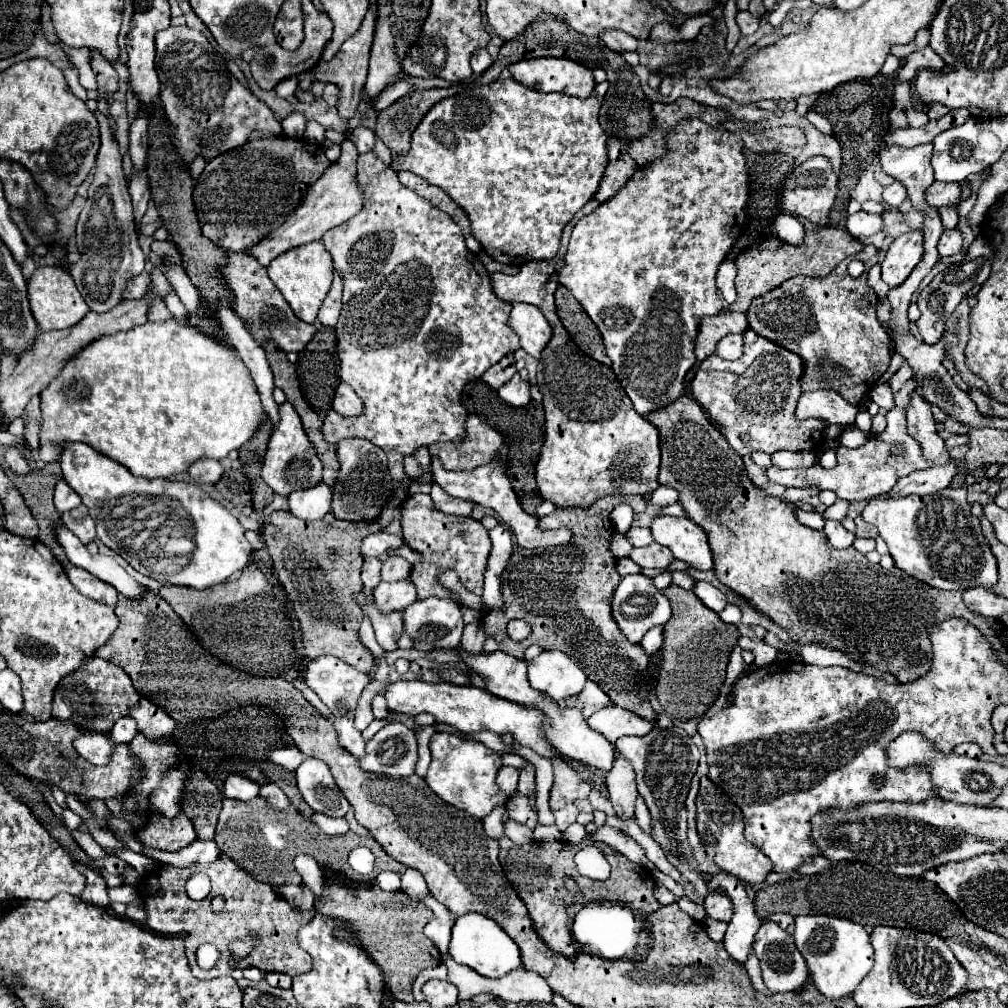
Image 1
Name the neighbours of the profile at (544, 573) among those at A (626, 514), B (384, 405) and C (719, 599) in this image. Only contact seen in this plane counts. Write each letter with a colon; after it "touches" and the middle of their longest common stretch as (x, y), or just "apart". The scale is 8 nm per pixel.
A: touches (612, 511)
B: apart
C: apart

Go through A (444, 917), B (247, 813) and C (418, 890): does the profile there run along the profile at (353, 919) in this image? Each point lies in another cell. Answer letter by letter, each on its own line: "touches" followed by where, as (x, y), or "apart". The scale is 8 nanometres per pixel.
A: touches (431, 940)
B: touches (358, 884)
C: touches (407, 894)

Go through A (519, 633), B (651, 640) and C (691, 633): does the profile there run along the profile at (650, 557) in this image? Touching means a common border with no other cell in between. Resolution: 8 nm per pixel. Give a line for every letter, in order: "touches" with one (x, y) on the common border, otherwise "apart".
A: apart
B: apart
C: apart

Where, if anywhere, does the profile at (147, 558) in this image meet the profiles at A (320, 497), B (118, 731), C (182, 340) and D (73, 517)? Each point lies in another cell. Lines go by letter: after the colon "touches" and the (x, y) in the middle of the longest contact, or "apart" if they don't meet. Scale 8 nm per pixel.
A: apart
B: apart
C: touches (111, 458)
D: touches (92, 519)

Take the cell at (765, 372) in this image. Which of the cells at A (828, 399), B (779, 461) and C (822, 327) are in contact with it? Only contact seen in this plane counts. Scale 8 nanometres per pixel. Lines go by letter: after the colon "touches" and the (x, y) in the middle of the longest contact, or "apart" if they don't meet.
A: touches (807, 418)
B: touches (792, 451)
C: touches (787, 349)

